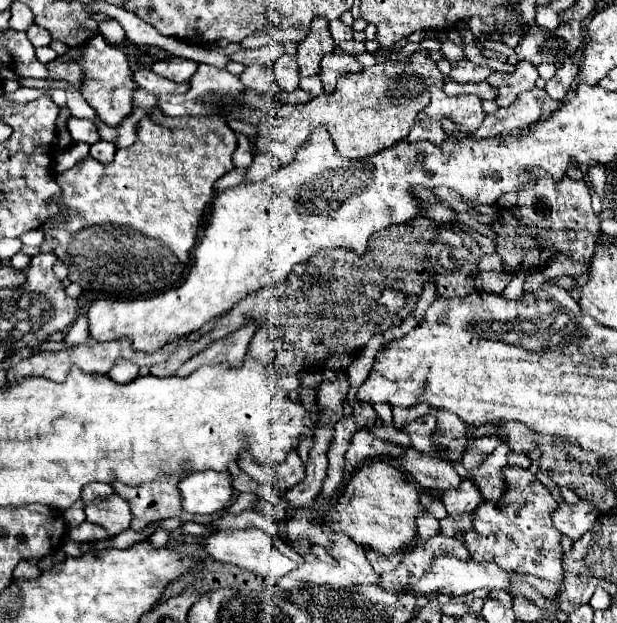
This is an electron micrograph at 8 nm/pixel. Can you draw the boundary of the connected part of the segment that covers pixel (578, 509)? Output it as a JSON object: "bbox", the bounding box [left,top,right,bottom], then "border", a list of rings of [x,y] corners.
{"bbox":[552,502,600,540],"border":[[[576,502],[576,504],[558,504],[552,514],[554,526],[568,538],[578,540],[586,530],[590,530],[600,516],[600,510],[592,506],[592,502]]]}

